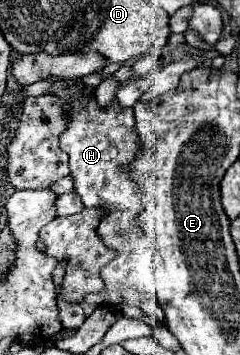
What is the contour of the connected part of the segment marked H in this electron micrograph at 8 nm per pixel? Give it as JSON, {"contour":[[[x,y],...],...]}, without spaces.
{"contour":[[[49,78],[47,82],[69,82],[67,88],[51,92],[69,104],[67,130],[61,134],[59,142],[61,148],[69,154],[75,192],[81,196],[85,206],[103,208],[101,222],[97,226],[99,238],[103,238],[103,242],[107,242],[107,246],[117,252],[117,256],[103,266],[105,290],[101,294],[89,294],[85,300],[81,300],[81,308],[85,316],[91,316],[101,306],[117,306],[121,302],[139,308],[143,302],[147,302],[147,296],[136,287],[136,268],[132,267],[142,267],[144,263],[139,255],[141,248],[133,248],[131,242],[145,236],[141,226],[135,224],[135,218],[145,210],[145,204],[141,188],[129,176],[131,162],[141,152],[141,144],[135,132],[133,108],[123,108],[117,104],[117,100],[113,100],[113,104],[107,108],[99,106],[95,96],[87,96],[87,86],[81,80]]]}

